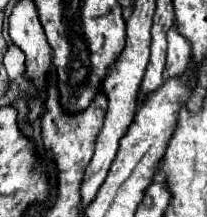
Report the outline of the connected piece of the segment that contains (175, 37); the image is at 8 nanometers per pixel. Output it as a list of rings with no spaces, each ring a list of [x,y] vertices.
[[[175,26],[167,32],[167,40],[169,40],[169,52],[167,52],[165,76],[179,76],[189,66],[191,42],[185,36],[181,36]]]

